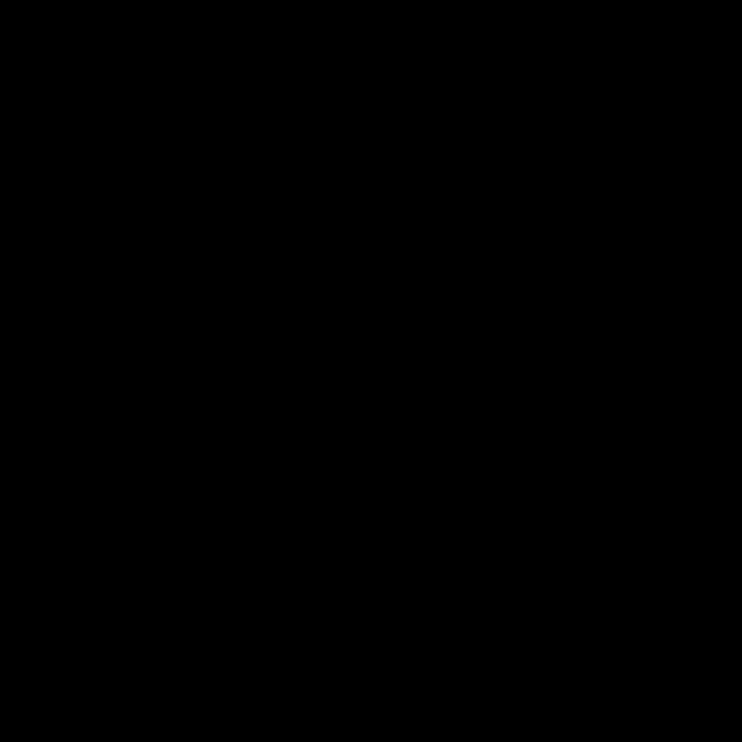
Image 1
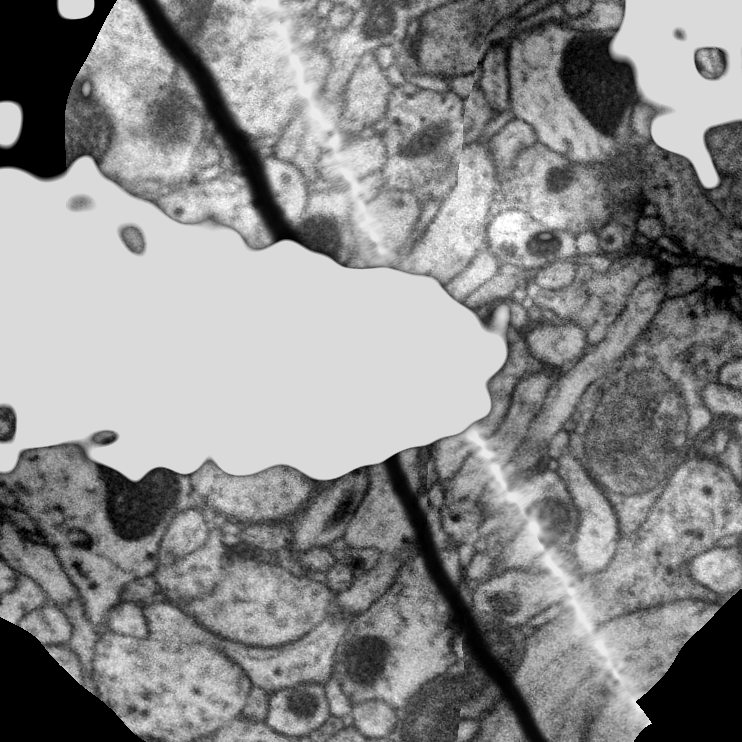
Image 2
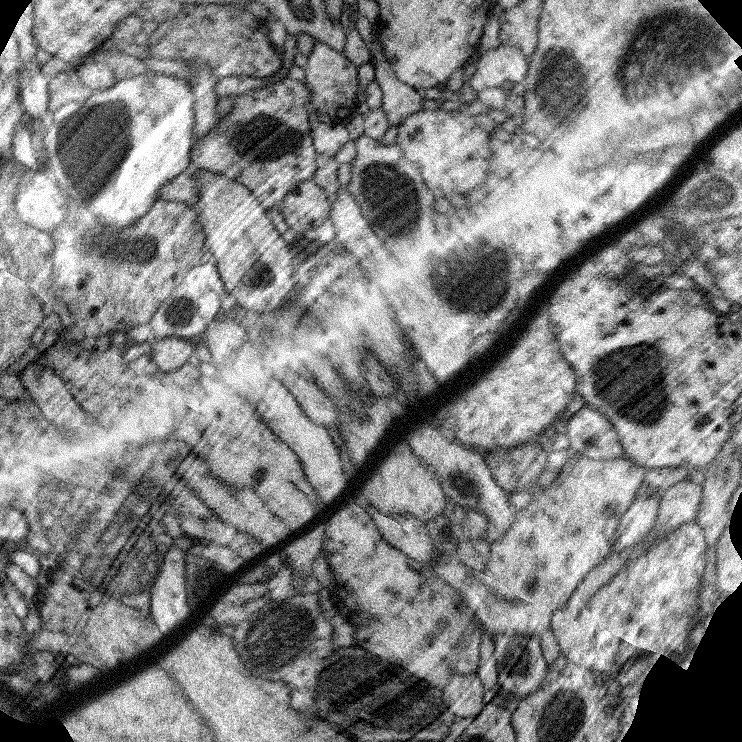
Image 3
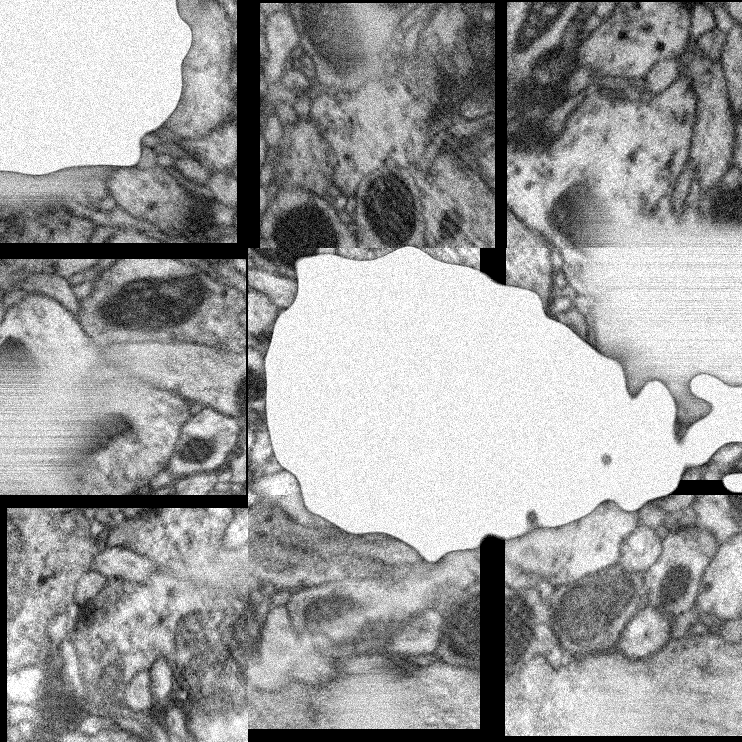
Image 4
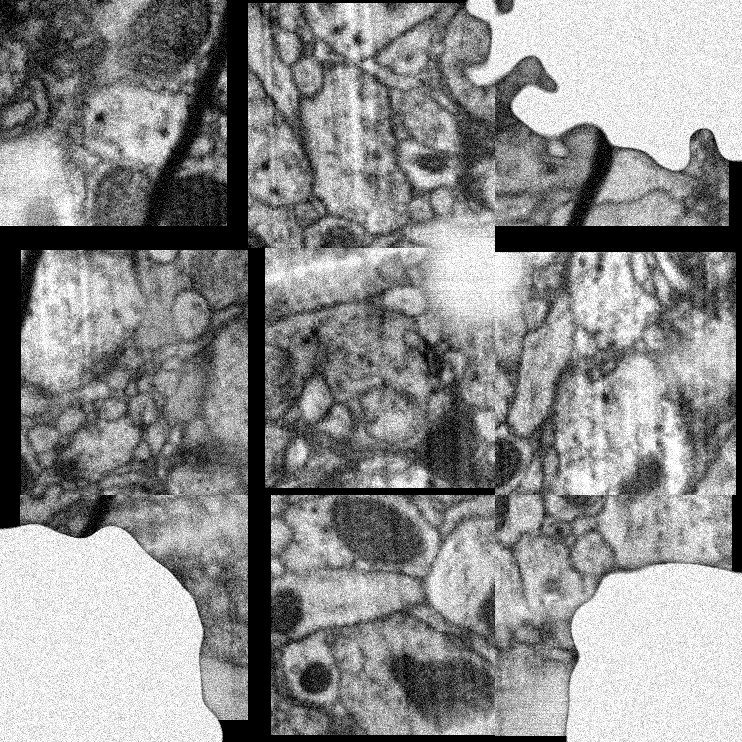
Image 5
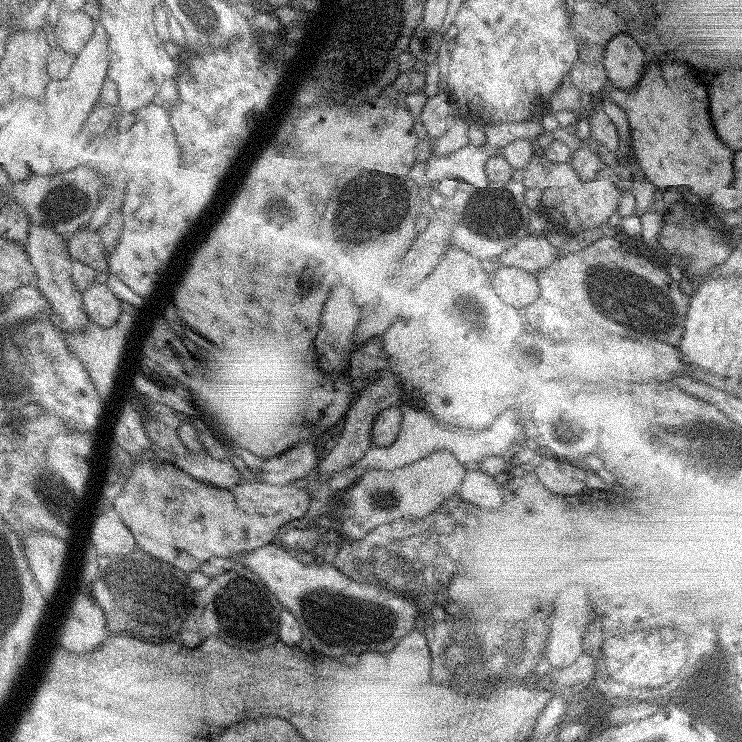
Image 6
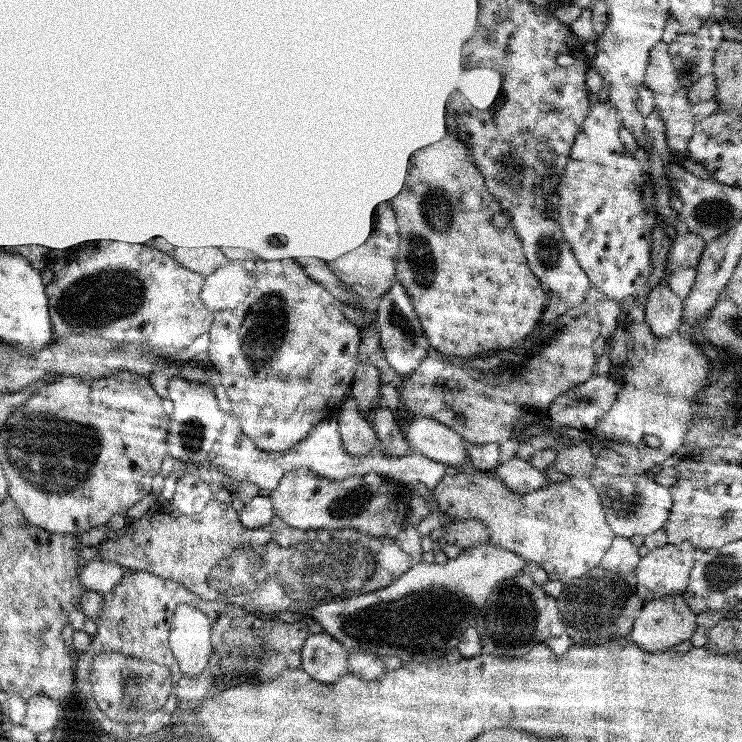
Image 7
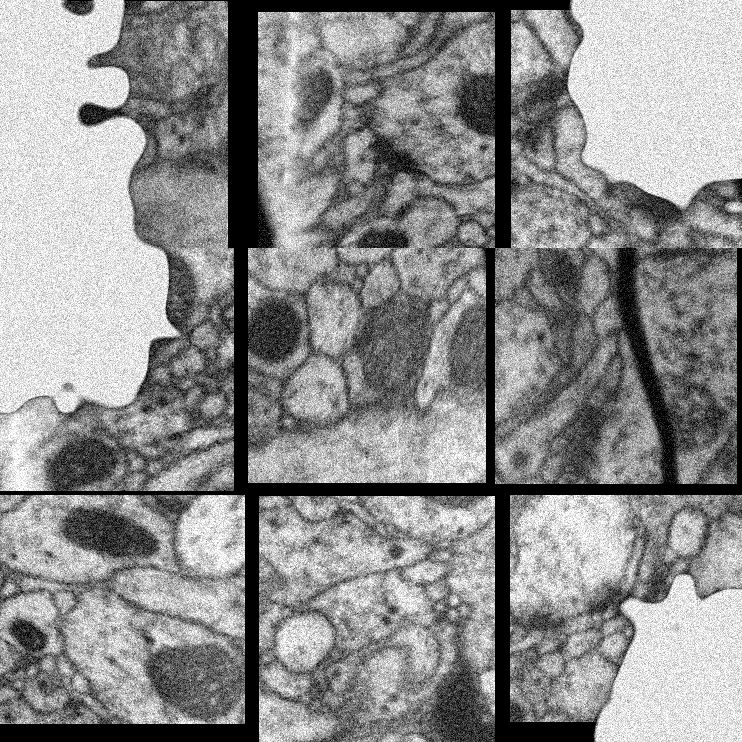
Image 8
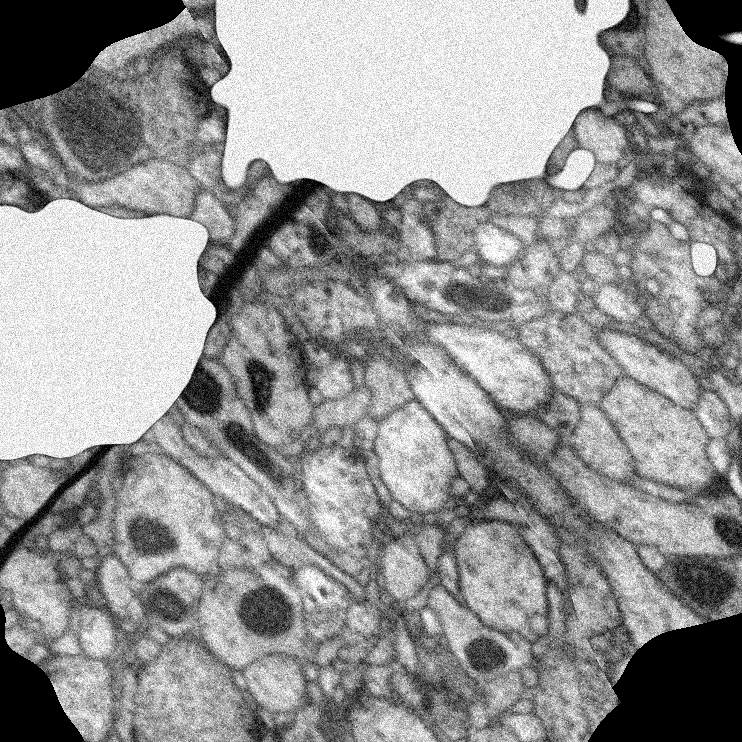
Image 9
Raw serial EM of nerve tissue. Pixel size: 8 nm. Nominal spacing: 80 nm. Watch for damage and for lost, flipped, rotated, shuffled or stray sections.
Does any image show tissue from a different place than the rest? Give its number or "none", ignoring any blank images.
9

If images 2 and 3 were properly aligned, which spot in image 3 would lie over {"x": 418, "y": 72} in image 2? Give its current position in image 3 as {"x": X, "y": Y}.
{"x": 279, "y": 68}

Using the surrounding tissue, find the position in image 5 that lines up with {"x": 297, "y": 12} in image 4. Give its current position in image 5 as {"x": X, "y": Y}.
{"x": 214, "y": 11}

